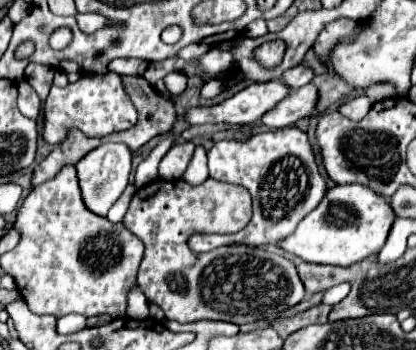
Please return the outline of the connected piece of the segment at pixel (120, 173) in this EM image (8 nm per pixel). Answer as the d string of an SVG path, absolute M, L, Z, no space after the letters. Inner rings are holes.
M101 144L77 164L77 178L81 188L83 204L97 216L107 216L109 208L119 200L123 190L127 188L127 178L131 172L131 150L125 144Z

